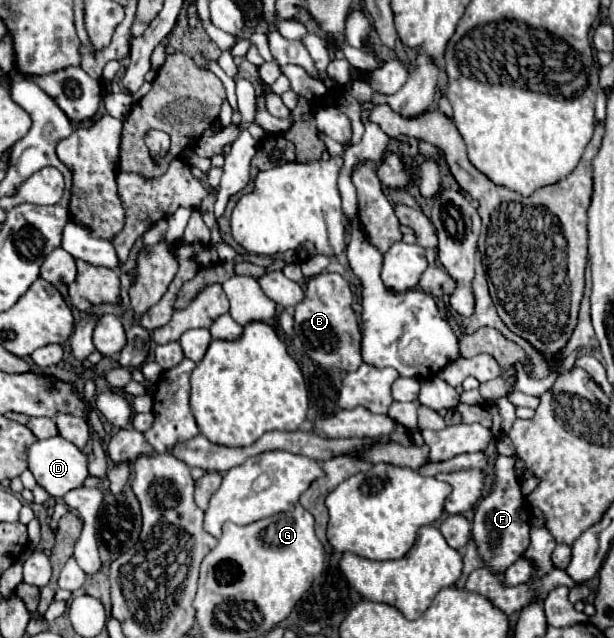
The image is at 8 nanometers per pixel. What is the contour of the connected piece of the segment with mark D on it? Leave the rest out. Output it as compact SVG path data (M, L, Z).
M53 436L53 438L47 438L47 440L37 440L29 448L29 470L33 472L37 484L43 486L53 498L63 498L69 490L83 486L85 478L89 476L87 462L89 462L87 454L83 450L79 450L73 442L69 442L61 436Z

